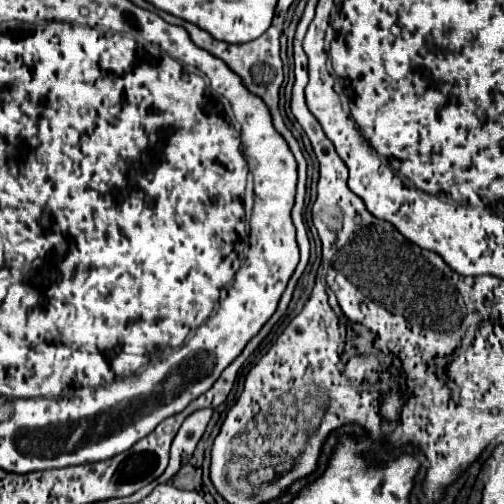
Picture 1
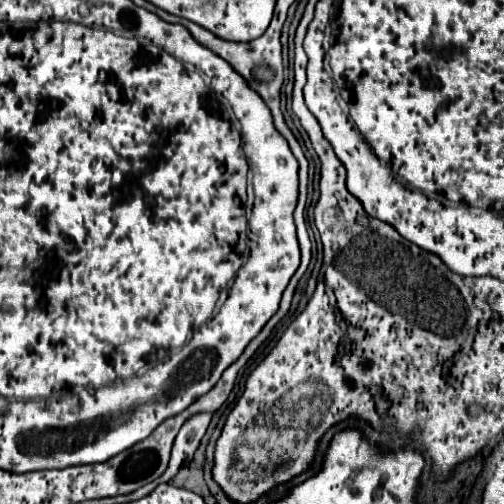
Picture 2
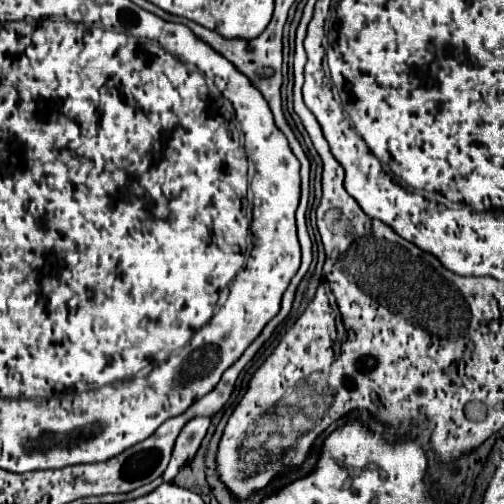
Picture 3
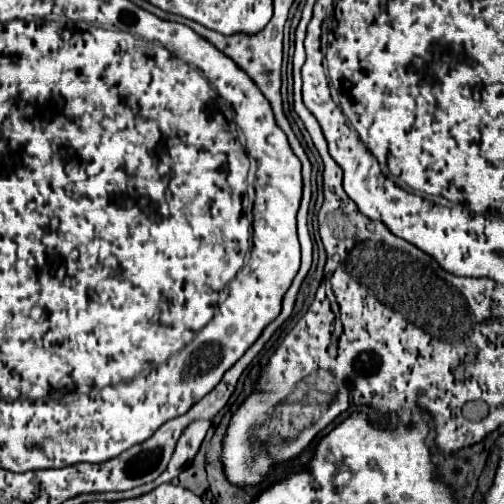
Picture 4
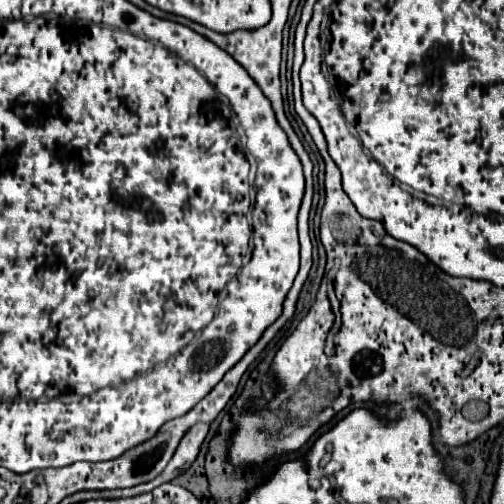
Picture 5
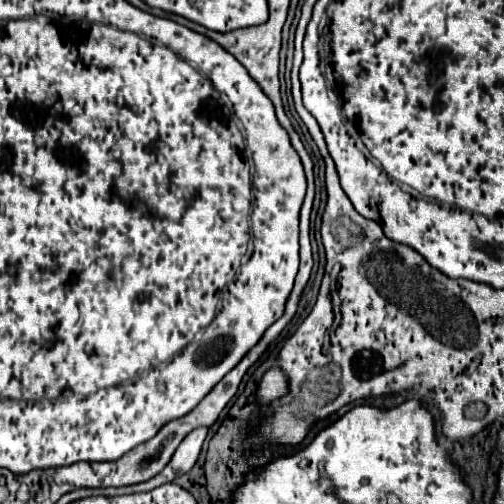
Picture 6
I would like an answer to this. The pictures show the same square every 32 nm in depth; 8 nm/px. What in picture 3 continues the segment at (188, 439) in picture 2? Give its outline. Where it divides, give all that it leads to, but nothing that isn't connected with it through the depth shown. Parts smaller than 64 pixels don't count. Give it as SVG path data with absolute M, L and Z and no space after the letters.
M194 418L194 420L190 420L190 422L182 428L182 432L180 432L180 436L178 436L178 440L176 440L176 446L174 446L174 452L172 452L172 460L170 460L166 472L164 472L160 478L156 478L154 482L144 484L144 486L140 486L140 488L136 488L136 490L126 492L128 500L140 498L140 496L152 492L152 490L154 490L156 486L160 486L162 482L174 480L176 474L180 472L180 468L182 468L188 460L194 458L196 450L200 448L202 438L206 436L208 426L210 426L210 418Z

